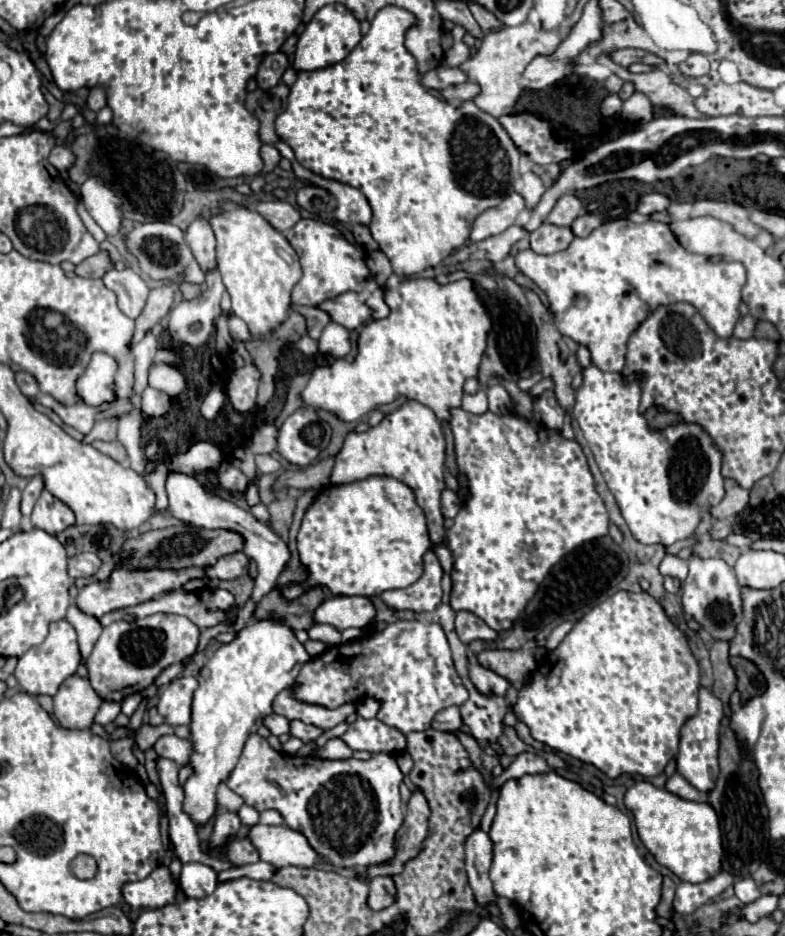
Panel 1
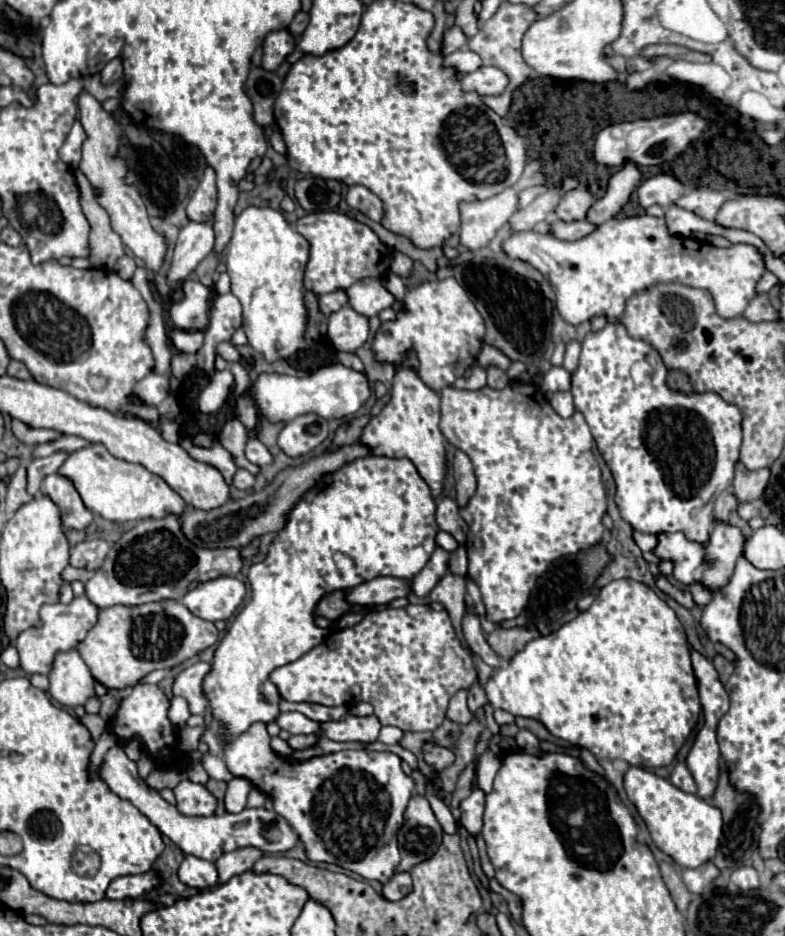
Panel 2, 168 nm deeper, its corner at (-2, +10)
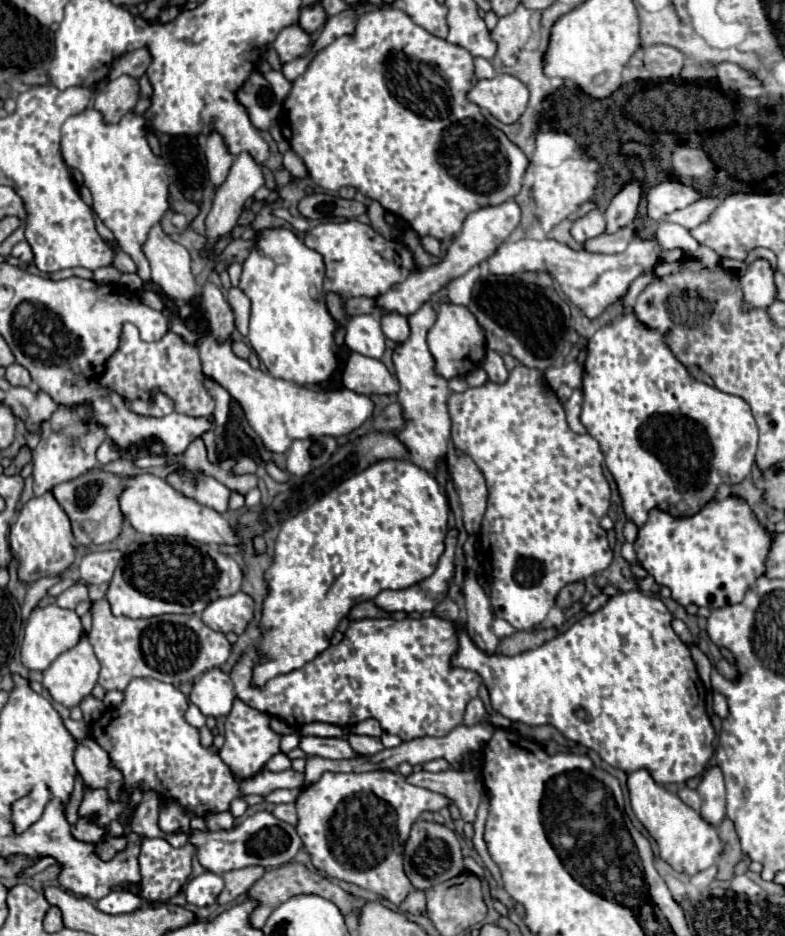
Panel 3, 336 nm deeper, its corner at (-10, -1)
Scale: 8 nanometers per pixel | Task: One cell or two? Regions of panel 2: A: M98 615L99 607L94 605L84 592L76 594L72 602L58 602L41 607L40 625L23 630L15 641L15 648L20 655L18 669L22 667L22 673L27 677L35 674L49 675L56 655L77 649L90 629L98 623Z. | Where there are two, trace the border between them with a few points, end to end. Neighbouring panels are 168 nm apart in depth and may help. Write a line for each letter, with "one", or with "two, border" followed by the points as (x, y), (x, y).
A: one

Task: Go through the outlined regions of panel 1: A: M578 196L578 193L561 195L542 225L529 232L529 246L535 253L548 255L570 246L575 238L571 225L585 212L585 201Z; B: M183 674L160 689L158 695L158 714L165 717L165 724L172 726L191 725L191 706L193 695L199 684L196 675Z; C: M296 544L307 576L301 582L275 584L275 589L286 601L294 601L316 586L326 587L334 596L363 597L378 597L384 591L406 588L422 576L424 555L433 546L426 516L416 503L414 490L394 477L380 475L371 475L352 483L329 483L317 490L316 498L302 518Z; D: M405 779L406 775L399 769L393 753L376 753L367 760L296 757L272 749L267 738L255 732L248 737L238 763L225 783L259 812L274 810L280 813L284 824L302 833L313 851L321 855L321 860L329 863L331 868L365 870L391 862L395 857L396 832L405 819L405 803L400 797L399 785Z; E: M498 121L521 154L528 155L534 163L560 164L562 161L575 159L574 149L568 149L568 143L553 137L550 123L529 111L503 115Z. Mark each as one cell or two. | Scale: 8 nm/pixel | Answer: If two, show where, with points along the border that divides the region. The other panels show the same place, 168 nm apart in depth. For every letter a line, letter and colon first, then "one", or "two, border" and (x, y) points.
A: two, border (545, 220), (552, 224), (570, 226)
B: one
C: one
D: one
E: one

